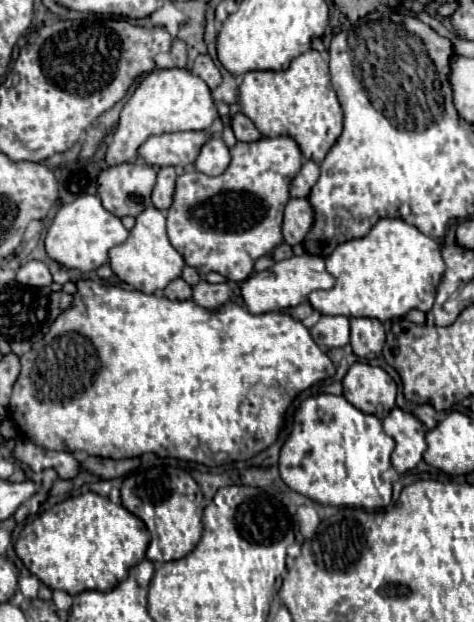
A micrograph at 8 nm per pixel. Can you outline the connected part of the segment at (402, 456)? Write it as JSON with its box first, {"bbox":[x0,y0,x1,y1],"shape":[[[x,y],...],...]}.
{"bbox":[383,407,425,473],"shape":[[[395,407],[383,419],[383,431],[395,441],[395,449],[391,453],[391,465],[405,473],[413,469],[425,453],[425,425],[413,415],[399,407]]]}

